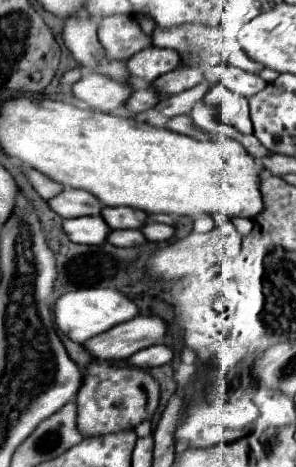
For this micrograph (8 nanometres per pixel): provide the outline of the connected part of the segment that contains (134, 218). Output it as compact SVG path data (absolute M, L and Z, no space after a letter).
M102 207L100 215L110 229L140 229L146 223L146 213L132 207Z

